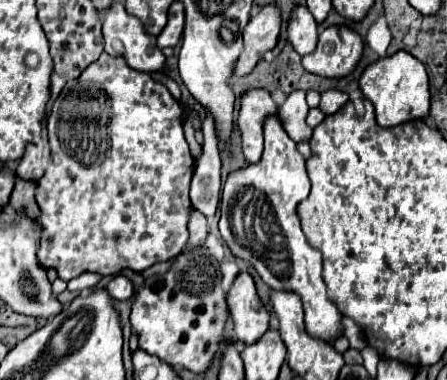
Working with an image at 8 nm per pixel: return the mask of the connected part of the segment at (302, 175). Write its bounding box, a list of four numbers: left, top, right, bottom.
[219,114,341,342]

